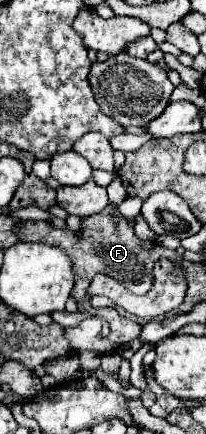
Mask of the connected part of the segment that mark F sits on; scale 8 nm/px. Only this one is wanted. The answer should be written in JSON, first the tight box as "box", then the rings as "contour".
{"box":[18,204,182,300],"contour":[[[110,204],[106,206],[100,214],[94,214],[90,218],[82,220],[82,238],[78,240],[68,228],[58,230],[48,222],[28,222],[22,226],[18,232],[20,240],[24,242],[44,242],[52,246],[60,246],[72,260],[72,272],[74,272],[74,290],[72,298],[74,300],[84,300],[88,296],[88,286],[96,274],[108,274],[122,282],[128,290],[136,294],[148,292],[152,284],[152,266],[160,258],[170,258],[170,260],[182,260],[176,250],[162,248],[150,240],[140,240],[134,230],[126,224],[126,220],[118,214],[116,206]]]}

